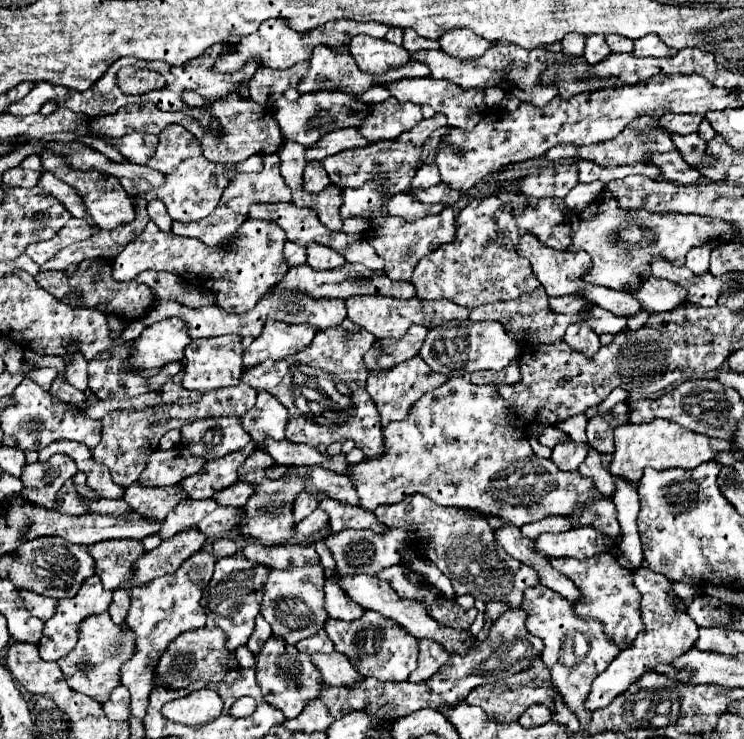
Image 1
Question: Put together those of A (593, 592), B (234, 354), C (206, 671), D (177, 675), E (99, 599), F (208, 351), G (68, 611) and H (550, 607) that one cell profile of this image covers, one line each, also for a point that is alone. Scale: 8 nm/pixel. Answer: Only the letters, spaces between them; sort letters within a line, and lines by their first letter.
A
B F
C D
E G
H

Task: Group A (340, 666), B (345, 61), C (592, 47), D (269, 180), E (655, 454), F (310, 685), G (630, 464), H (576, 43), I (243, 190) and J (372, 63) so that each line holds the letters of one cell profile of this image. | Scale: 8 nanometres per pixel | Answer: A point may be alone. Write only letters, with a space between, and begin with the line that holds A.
A
B
C
D I
E G
F
H
J

